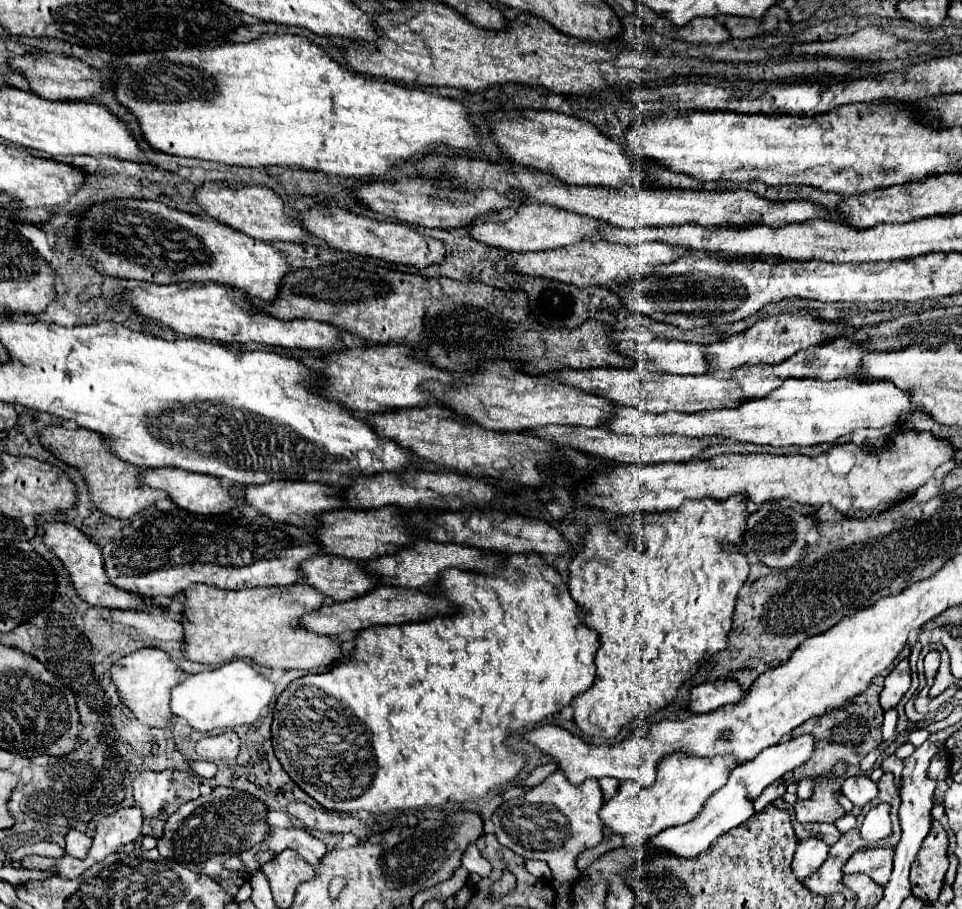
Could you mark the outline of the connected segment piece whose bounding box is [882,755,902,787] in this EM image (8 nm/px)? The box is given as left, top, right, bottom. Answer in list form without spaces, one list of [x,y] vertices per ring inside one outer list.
[[[894,755],[886,757],[886,759],[884,759],[884,763],[882,763],[882,769],[884,769],[884,771],[892,771],[896,787],[900,787],[900,785],[902,785],[902,783],[900,783],[900,779],[902,779],[902,761],[900,761],[900,759],[896,759]]]

